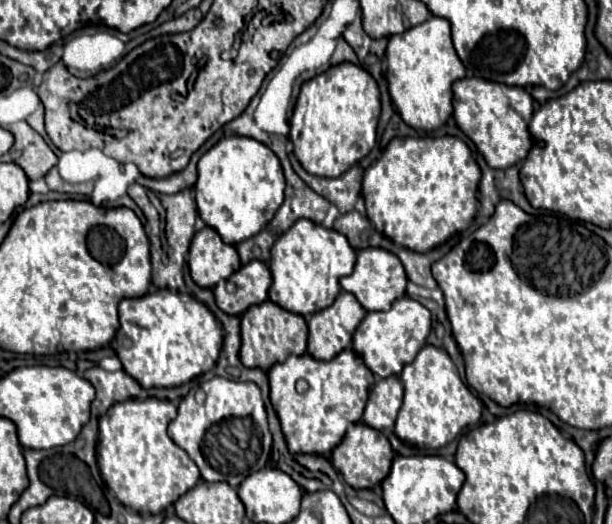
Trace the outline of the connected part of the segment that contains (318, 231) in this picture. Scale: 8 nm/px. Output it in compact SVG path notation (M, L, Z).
M305 218L297 220L277 238L271 248L269 270L273 274L273 284L269 288L269 300L299 316L315 314L331 306L331 302L341 292L339 278L351 274L353 266L355 250L343 234Z

